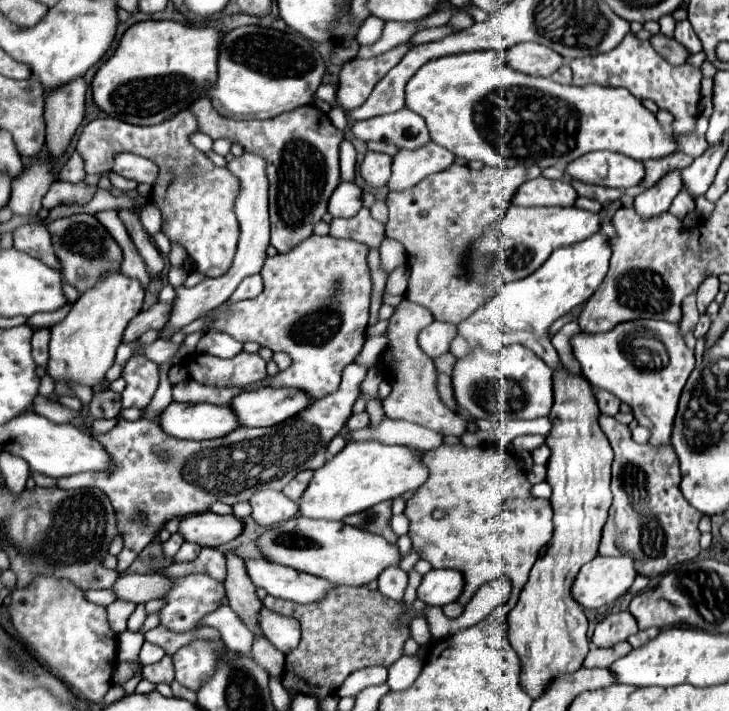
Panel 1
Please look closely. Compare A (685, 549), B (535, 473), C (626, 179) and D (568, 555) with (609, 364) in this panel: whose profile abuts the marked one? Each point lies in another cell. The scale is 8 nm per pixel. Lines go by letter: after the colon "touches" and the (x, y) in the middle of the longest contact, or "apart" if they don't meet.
A: touches (657, 448)
B: apart
C: apart
D: touches (588, 379)

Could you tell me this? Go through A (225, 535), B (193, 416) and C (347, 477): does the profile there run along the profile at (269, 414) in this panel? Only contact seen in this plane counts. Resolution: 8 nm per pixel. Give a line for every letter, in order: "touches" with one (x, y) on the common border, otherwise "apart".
A: apart
B: touches (233, 414)
C: apart

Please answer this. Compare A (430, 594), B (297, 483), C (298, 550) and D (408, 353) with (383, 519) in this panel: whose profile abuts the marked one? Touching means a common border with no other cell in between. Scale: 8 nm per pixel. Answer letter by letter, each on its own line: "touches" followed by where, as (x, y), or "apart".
A: apart
B: apart
C: touches (370, 531)
D: apart

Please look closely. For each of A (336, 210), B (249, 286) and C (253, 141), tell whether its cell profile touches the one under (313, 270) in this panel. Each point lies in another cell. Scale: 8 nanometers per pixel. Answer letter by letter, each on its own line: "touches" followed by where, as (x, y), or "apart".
A: apart
B: touches (252, 295)
C: touches (296, 246)

